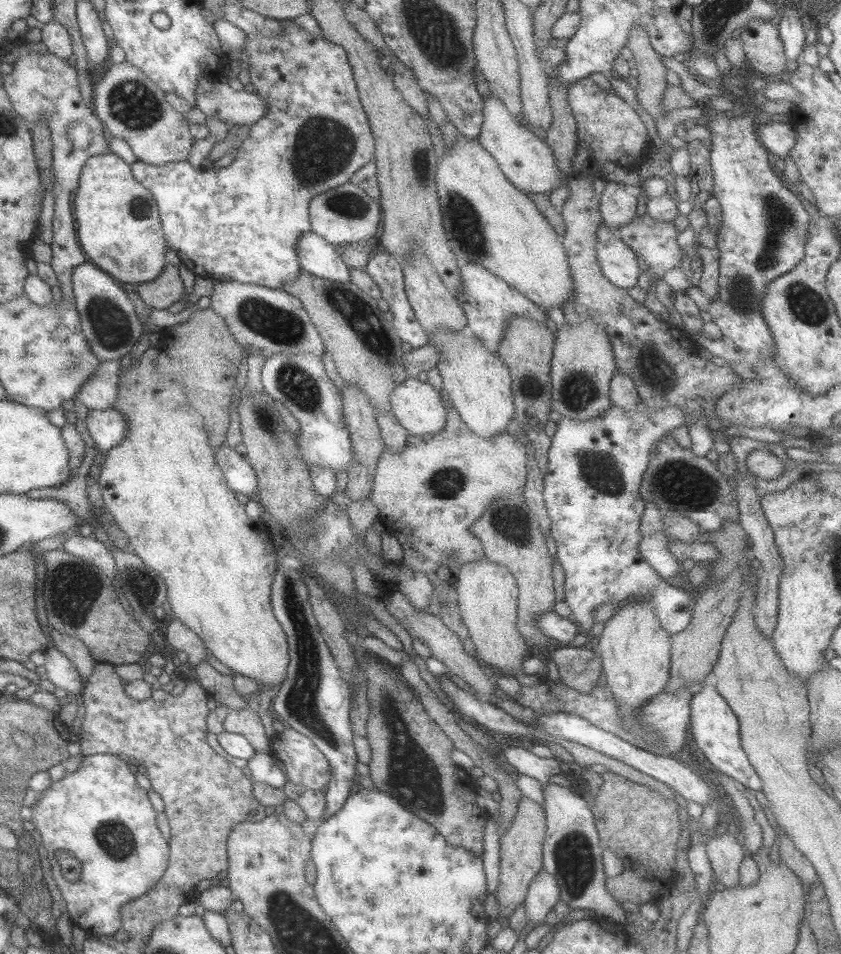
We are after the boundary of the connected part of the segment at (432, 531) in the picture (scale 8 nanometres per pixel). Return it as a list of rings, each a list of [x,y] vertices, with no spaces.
[[[443,388],[439,391],[445,409],[448,410],[445,427],[435,432],[427,441],[424,441],[421,435],[408,435],[406,446],[400,452],[393,453],[385,447],[377,462],[370,496],[379,508],[380,520],[386,530],[397,537],[403,548],[402,564],[412,570],[423,572],[434,586],[438,586],[440,582],[452,584],[456,576],[452,568],[458,568],[470,560],[484,558],[483,544],[479,538],[468,532],[468,528],[474,524],[474,520],[478,520],[478,516],[486,510],[490,501],[504,495],[522,494],[527,477],[528,452],[532,445],[532,439],[517,440],[506,432],[490,438],[478,436],[462,421],[447,392]]]

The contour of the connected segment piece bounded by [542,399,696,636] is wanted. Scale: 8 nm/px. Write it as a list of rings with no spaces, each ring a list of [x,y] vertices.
[[[640,399],[630,412],[612,403],[602,418],[584,421],[562,417],[556,426],[547,452],[548,464],[543,474],[542,494],[551,518],[550,533],[555,539],[557,556],[565,570],[565,600],[572,610],[570,620],[580,626],[582,633],[590,633],[594,609],[608,601],[620,608],[628,600],[652,598],[654,614],[670,636],[684,631],[692,619],[696,599],[684,589],[666,583],[666,579],[646,562],[637,549],[643,537],[639,528],[646,506],[639,495],[642,473],[649,463],[655,442],[684,424],[686,418],[680,407],[672,405],[671,408],[658,409],[656,412],[655,408],[646,406]]]

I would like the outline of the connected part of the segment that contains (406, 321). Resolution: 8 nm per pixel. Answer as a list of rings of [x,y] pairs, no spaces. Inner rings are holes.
[[[379,250],[370,257],[365,272],[382,291],[382,298],[387,301],[389,311],[394,316],[393,325],[400,338],[413,348],[420,348],[429,342],[429,336],[422,328],[405,293],[401,265],[394,255]]]

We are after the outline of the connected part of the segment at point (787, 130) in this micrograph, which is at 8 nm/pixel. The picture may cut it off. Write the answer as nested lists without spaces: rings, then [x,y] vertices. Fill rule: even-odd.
[[[765,120],[758,124],[757,133],[772,158],[785,159],[796,145],[797,134],[791,123]]]

